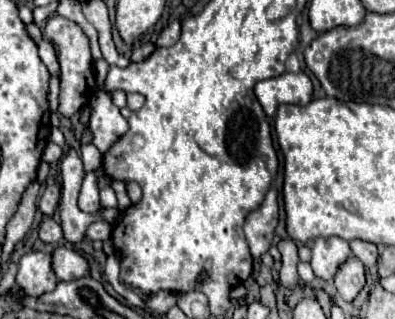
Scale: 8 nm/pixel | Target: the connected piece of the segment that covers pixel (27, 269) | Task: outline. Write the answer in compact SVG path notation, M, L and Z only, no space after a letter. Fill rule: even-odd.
M30 252L24 254L18 262L16 290L26 296L40 296L52 292L56 288L56 274L52 274L50 254L46 252Z

